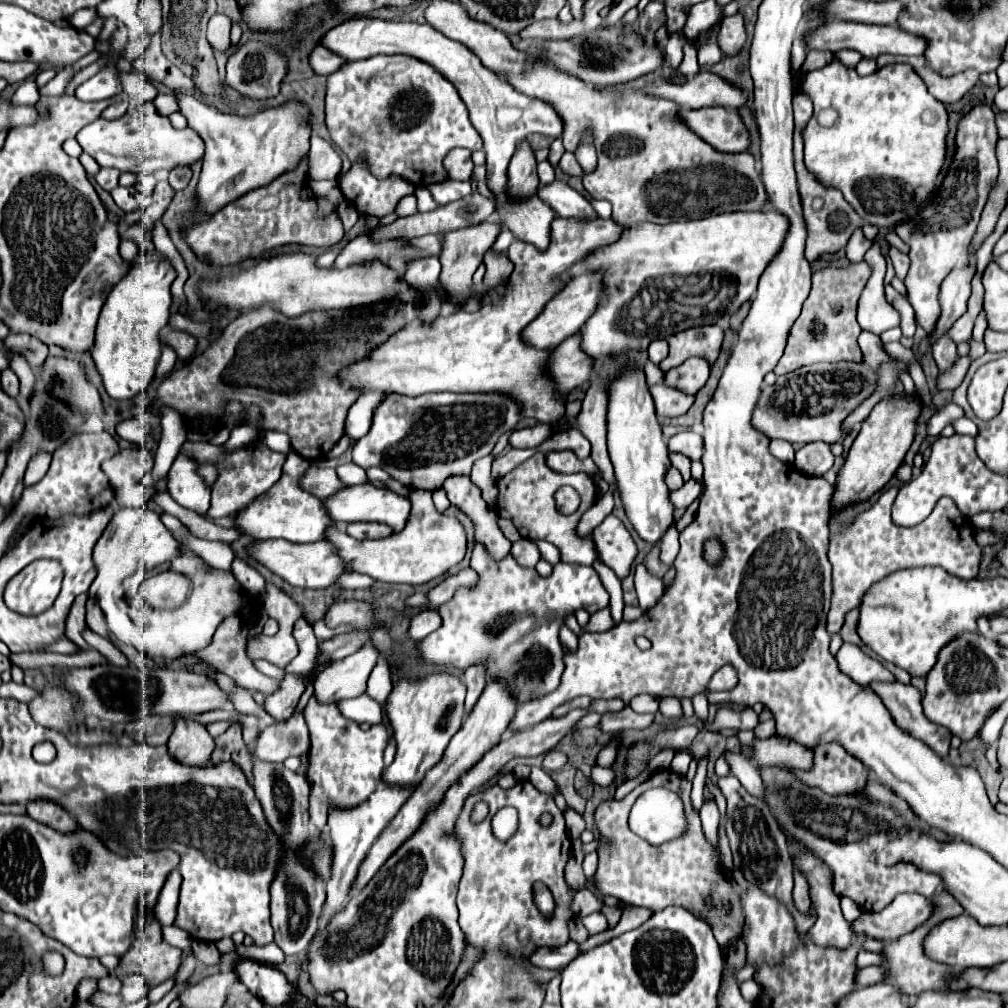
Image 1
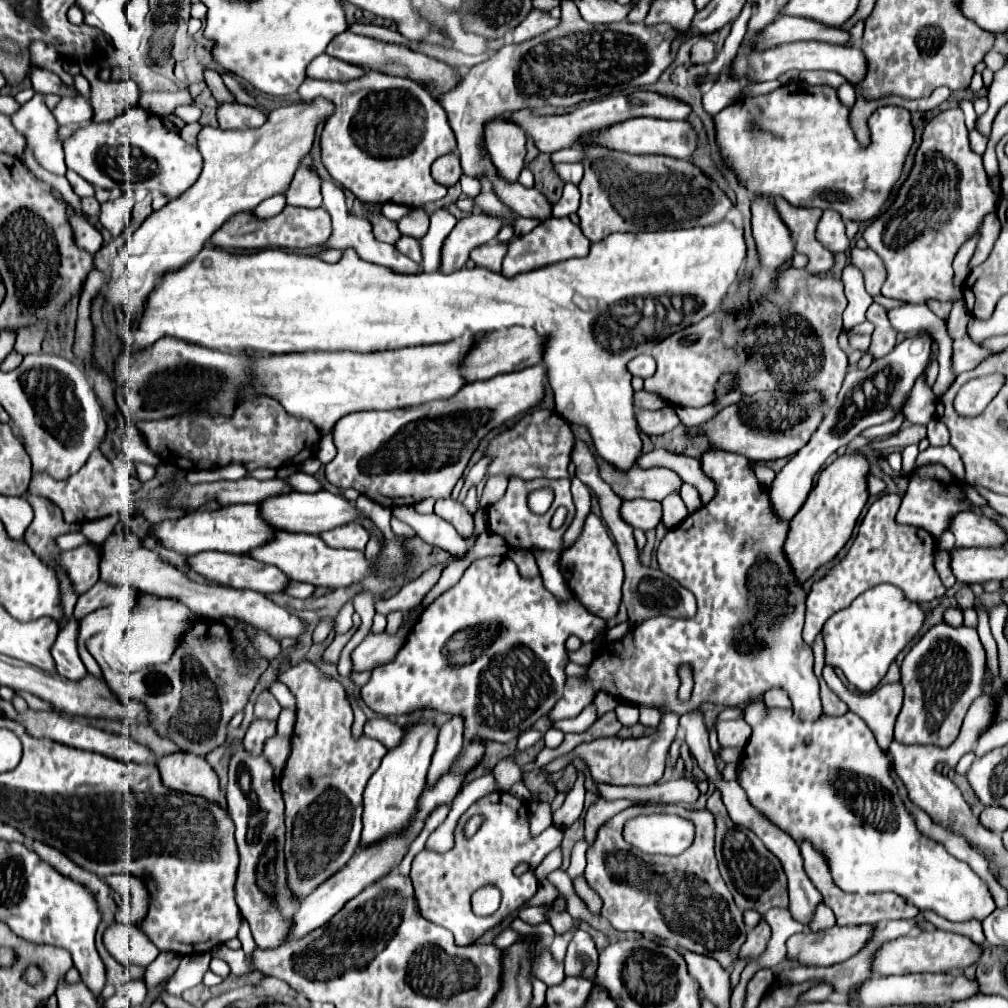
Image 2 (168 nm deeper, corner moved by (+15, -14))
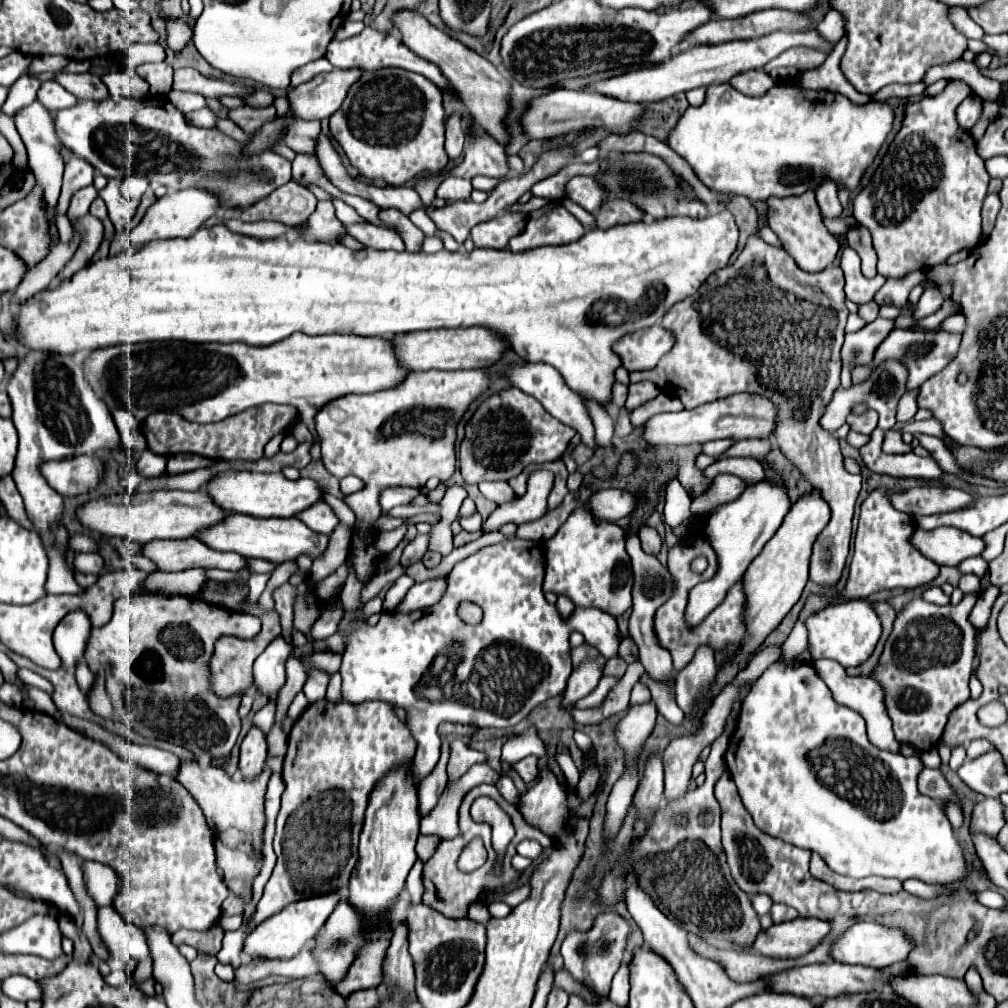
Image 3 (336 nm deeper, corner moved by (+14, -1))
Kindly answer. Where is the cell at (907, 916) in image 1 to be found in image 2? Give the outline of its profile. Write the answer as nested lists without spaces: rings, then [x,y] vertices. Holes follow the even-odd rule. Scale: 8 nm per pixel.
[[[834,926],[822,932],[796,934],[788,940],[788,958],[800,964],[832,966],[858,954],[872,938],[874,926]]]

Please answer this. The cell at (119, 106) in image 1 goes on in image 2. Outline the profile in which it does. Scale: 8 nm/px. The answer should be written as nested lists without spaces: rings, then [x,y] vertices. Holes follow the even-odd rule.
[[[80,60],[82,76],[90,82],[92,94],[90,102],[94,108],[94,122],[108,122],[130,106],[138,104],[140,90],[132,80],[110,80],[104,82],[98,78],[99,65],[96,61]]]

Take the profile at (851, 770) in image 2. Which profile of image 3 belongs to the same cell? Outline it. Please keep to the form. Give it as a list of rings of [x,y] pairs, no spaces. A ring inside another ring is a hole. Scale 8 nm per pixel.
[[[777,661],[777,663],[769,665],[769,669],[765,669],[765,673],[755,681],[749,695],[743,701],[743,707],[741,707],[741,713],[737,719],[737,727],[731,735],[731,741],[729,741],[729,747],[725,753],[725,767],[737,785],[737,791],[739,791],[739,797],[741,797],[745,809],[751,813],[755,825],[763,833],[767,833],[775,839],[781,839],[789,845],[809,849],[809,851],[821,855],[821,859],[839,875],[847,875],[847,877],[855,877],[855,879],[879,875],[879,877],[895,877],[899,881],[917,877],[917,879],[921,879],[925,883],[933,883],[933,885],[947,885],[947,883],[963,879],[963,875],[965,875],[963,853],[953,835],[949,819],[945,817],[945,813],[937,801],[921,795],[917,789],[917,777],[923,769],[921,759],[915,755],[903,757],[903,755],[881,751],[881,749],[873,747],[865,733],[865,719],[857,711],[833,701],[829,687],[821,681],[821,677],[817,677],[813,663],[785,665],[785,661]]]

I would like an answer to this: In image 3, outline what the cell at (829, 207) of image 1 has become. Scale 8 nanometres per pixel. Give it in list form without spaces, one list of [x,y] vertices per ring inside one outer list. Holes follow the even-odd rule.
[[[813,191],[801,193],[801,197],[783,197],[783,199],[771,197],[767,201],[767,221],[769,221],[769,227],[775,231],[775,235],[779,237],[783,249],[795,259],[795,263],[803,271],[817,273],[833,263],[839,251],[839,241],[823,225],[821,211]]]

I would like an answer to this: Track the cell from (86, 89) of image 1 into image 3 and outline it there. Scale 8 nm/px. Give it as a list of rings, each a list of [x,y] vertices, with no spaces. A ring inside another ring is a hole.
[[[43,81],[41,91],[37,91],[37,101],[41,101],[41,105],[45,105],[47,109],[59,111],[73,107],[77,103],[77,97],[65,87],[57,85],[57,81]]]

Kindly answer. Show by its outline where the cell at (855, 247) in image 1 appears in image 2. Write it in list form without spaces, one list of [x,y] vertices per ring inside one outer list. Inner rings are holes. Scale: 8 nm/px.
[[[824,210],[822,214],[822,220],[818,224],[818,230],[816,230],[816,238],[832,252],[832,254],[838,254],[838,252],[848,252],[850,250],[850,240],[846,238],[846,226],[840,218],[840,214],[836,214],[834,210]]]

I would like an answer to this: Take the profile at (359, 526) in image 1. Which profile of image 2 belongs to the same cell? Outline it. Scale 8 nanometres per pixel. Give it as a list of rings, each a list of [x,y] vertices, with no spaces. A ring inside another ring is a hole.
[[[346,524],[346,526],[340,526],[340,528],[320,534],[320,538],[328,546],[348,548],[348,550],[364,550],[366,542],[368,542],[368,532],[358,524]]]

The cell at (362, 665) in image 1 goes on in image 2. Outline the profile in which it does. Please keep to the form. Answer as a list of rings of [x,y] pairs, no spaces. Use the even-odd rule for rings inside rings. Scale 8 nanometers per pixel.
[[[400,628],[396,636],[388,636],[386,632],[382,634],[368,634],[364,642],[352,652],[352,672],[364,672],[364,670],[374,670],[380,664],[390,662],[396,652],[400,650],[408,630]]]

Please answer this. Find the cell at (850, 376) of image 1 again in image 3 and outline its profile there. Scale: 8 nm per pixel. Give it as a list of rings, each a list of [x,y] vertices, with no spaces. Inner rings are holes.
[[[737,393],[725,399],[717,399],[711,403],[705,403],[691,411],[679,411],[679,413],[659,413],[653,415],[643,425],[643,439],[653,445],[691,445],[691,443],[707,443],[713,439],[725,439],[733,437],[739,439],[751,439],[751,437],[771,437],[775,427],[775,407],[769,399],[749,393]]]

